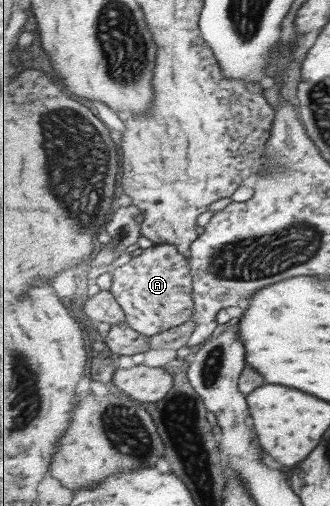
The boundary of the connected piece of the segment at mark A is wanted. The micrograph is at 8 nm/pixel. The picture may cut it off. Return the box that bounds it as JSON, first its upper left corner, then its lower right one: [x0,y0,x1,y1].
[110,245,195,336]

